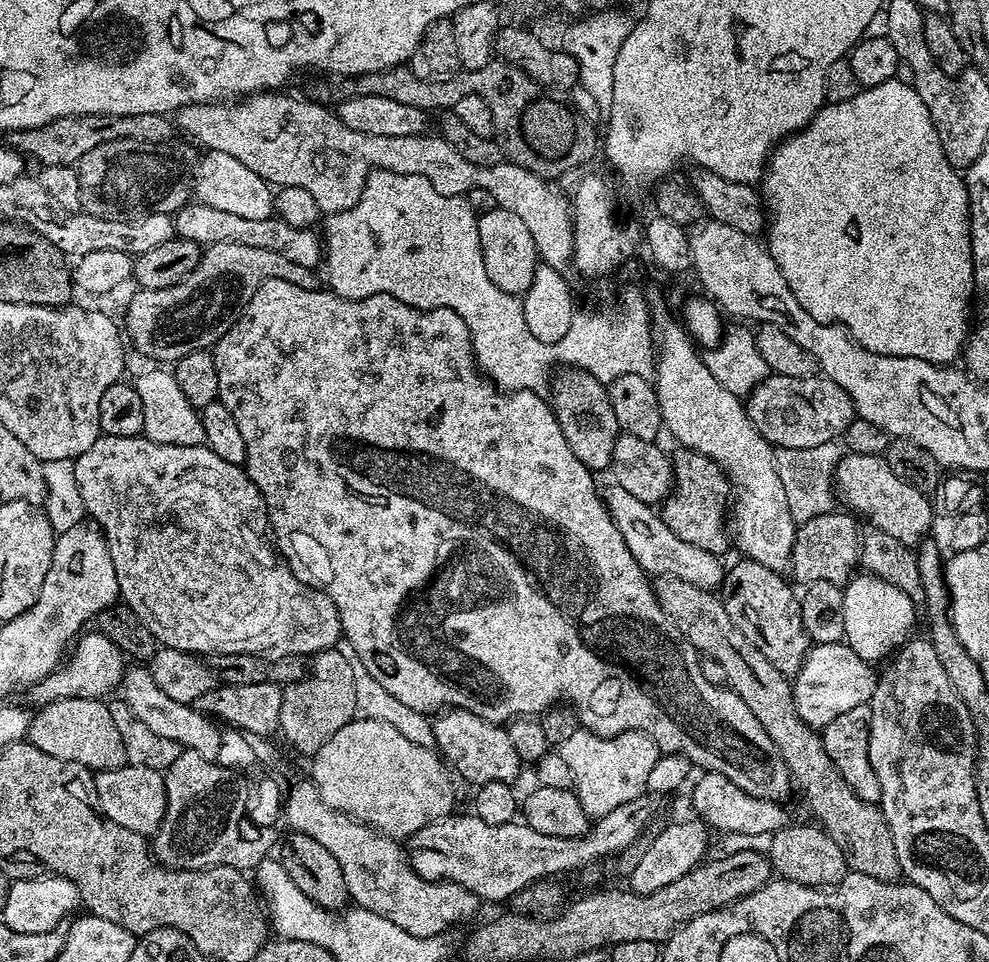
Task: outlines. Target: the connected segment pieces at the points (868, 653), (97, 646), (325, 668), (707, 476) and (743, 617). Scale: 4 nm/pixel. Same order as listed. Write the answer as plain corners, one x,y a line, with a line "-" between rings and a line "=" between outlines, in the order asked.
862,572
848,581
843,593
845,641
859,657
869,662
883,661
907,643
918,608
904,591
880,576
=
85,631
75,641
74,647
71,649
72,657
70,657
70,652
59,670
49,674
45,680
39,680
37,684
32,685
36,692
33,692
31,688
27,689
26,700
29,705
43,706
52,700
78,698
79,696
95,700
107,697
107,692
112,692
115,688
117,691
121,687
126,671
125,653
121,652
118,646
114,646
114,642
110,642
110,638
106,638
101,632
88,631
=
336,648
317,652
303,680
283,685
279,731
300,752
314,754
342,726
357,719
352,660
=
677,447
671,453
672,458
672,492
659,509
661,518
690,546
706,550
718,557
725,555
728,544
730,548
730,528
726,523
724,503
730,500
730,481
714,461
706,454
698,454
689,448
=
740,558
733,568
727,569
723,587
732,588
729,596
723,597
726,614
730,614
730,622
746,634
746,642
750,642
782,675
792,678
804,665
808,654
810,639
803,628
801,597
784,581
781,573
770,570
747,558

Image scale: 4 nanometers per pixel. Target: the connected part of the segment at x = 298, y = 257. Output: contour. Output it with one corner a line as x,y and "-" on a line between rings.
189,202
179,208
175,214
176,236
181,240
193,240
194,243
207,246
218,242
234,242
238,246
254,246
258,250
274,250
298,266
313,270
322,264
322,240
315,236
313,229
295,228
284,220
267,216
266,218
241,218
239,214
226,214
226,210
214,210
199,202

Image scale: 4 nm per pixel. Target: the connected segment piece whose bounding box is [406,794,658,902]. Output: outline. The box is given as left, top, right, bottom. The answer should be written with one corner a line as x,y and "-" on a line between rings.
645,794
630,802
622,802
614,810
599,817
583,836
558,838
554,834
538,834
526,822
490,826
475,814
449,814
441,820
422,826
407,837
407,856
421,878
458,883
479,896
481,901
511,901
520,891
537,882
556,878
562,872
584,868
603,856
615,857
639,841
648,823
656,816
657,797

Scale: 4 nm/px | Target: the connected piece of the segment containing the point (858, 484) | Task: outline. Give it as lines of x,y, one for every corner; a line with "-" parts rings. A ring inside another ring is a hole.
844,454
838,462
834,477
834,496
840,500
849,513
855,514
861,521
869,520
877,532
890,534
907,548
915,549
924,543
932,528
932,504
922,490
902,482
894,470
890,470
884,456
870,454

